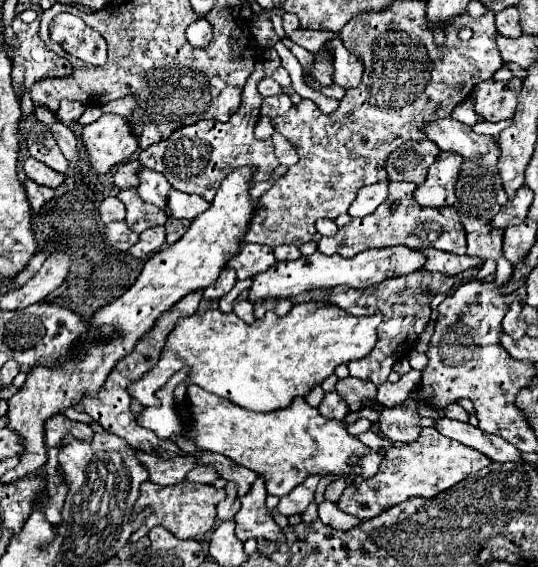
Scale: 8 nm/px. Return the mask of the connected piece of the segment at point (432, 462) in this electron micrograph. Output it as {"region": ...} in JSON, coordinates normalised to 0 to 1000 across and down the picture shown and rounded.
{"region":[[[786,755],[771,780],[749,787],[723,787],[712,801],[716,808],[704,818],[704,832],[697,836],[697,843],[667,843],[667,836],[652,843],[652,850],[660,850],[660,861],[656,857],[641,861],[641,868],[626,882],[630,899],[671,917],[686,917],[749,882],[771,875],[805,878],[816,868],[857,850],[872,836],[883,836],[894,825],[909,822],[909,811],[898,801],[820,769],[809,755]]]}

